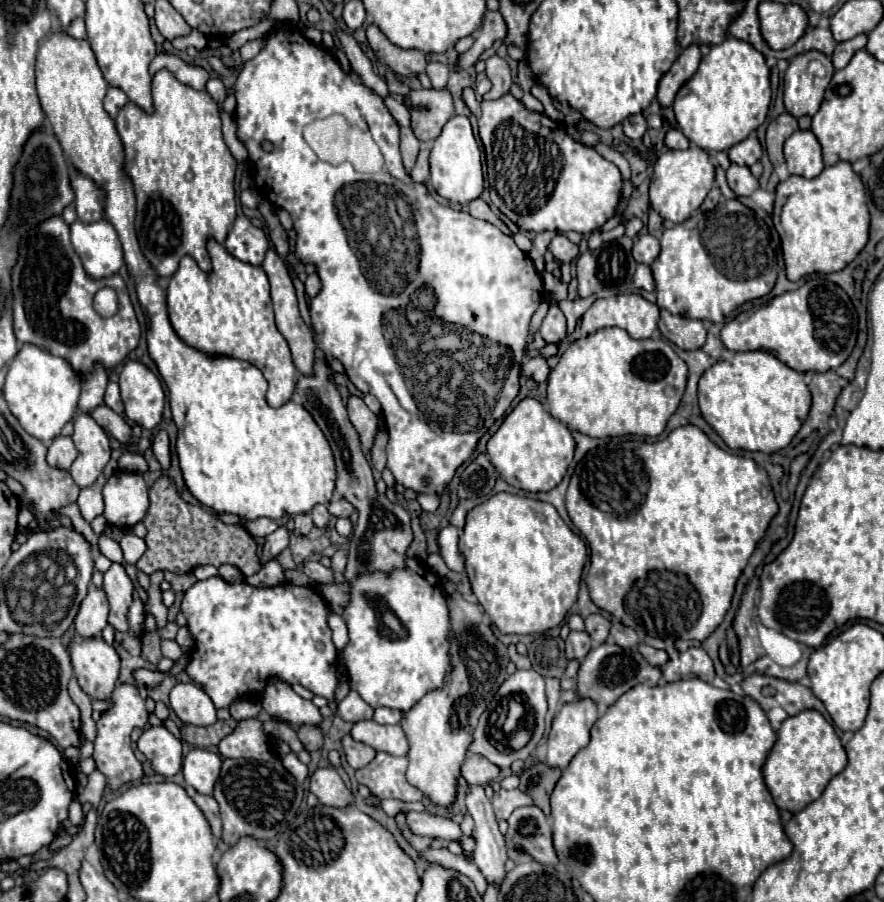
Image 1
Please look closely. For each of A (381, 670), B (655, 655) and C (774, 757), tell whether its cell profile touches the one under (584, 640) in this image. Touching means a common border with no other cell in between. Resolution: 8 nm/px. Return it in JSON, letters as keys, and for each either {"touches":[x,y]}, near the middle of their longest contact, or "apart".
{"A":"apart","B":"apart","C":"apart"}

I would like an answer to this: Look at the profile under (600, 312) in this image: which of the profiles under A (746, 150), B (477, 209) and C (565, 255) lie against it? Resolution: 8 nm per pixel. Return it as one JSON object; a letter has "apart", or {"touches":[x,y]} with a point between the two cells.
{"A":"apart","B":"apart","C":"apart"}

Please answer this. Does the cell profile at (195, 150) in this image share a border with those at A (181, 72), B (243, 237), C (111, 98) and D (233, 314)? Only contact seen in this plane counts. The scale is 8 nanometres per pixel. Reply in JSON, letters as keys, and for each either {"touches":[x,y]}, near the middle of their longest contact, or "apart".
{"A":{"touches":[178,79]},"B":{"touches":[230,228]},"C":{"touches":[120,109]},"D":{"touches":[196,261]}}

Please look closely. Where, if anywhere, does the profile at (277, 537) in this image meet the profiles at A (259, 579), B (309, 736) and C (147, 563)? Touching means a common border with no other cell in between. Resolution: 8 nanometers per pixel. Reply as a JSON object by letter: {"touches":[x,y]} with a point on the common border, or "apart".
{"A":{"touches":[268,561]},"B":"apart","C":{"touches":[258,557]}}

